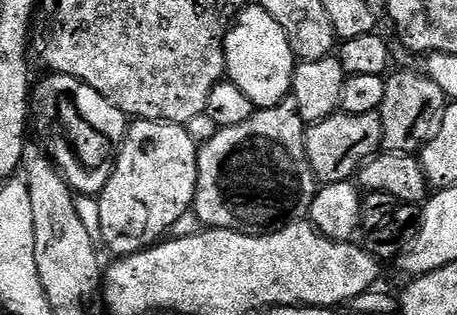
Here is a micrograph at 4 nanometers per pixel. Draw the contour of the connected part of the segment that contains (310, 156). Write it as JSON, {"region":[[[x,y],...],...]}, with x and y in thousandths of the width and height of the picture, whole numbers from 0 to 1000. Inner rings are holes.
{"region":[[[733,356],[716,378],[674,400],[667,413],[672,505],[705,590],[731,587],[744,575],[766,571],[810,498],[823,498],[836,470],[832,356],[803,365],[768,365]]]}

